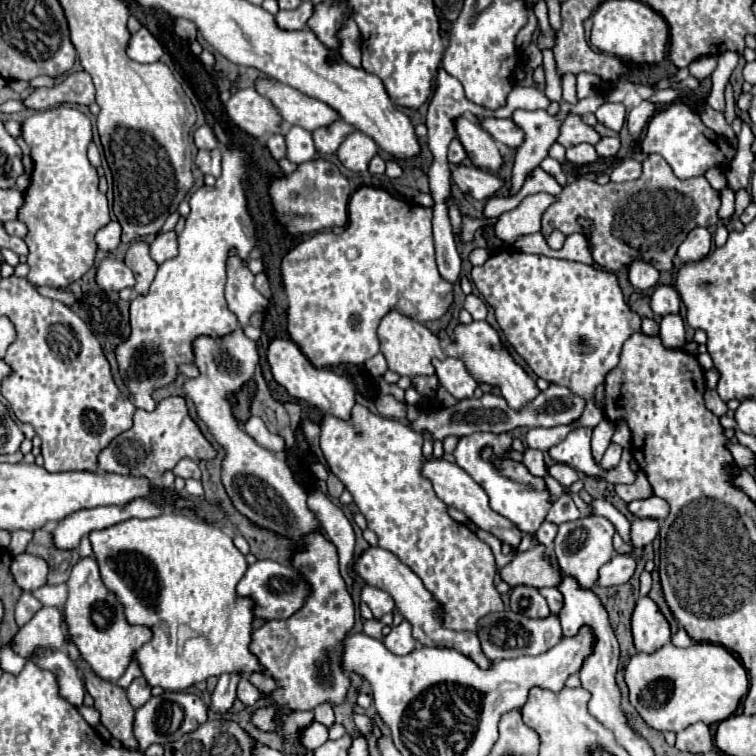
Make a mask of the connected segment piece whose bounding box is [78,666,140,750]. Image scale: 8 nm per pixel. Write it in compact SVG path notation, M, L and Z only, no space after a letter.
M78 666L86 678L86 690L94 698L94 708L102 714L102 724L108 728L108 732L122 742L128 750L140 750L138 740L132 734L134 724L134 708L128 702L126 690L118 688L112 682L102 682L102 678L94 678L86 666Z

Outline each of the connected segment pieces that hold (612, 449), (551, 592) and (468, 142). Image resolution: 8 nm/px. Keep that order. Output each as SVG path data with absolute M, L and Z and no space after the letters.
M610 444L608 446L608 450L604 452L604 458L602 458L602 468L604 470L610 470L610 468L616 468L618 466L618 462L620 462L620 458L622 458L622 446L620 444Z
M542 588L540 594L548 600L548 606L550 606L550 612L554 616L558 616L558 612L562 610L562 594L558 588Z
M458 116L454 120L454 128L456 128L456 136L462 142L464 150L468 152L468 158L472 160L474 166L478 168L488 168L492 172L498 172L502 166L502 156L498 150L496 140L476 122Z

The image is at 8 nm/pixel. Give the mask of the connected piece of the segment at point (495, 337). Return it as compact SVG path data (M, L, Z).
M488 322L458 324L454 328L454 340L444 348L444 352L446 356L454 356L462 360L466 364L466 370L478 384L490 384L490 386L500 388L500 396L508 402L512 410L522 410L528 402L532 402L540 394L536 380L530 378L530 374L512 358L498 330L490 326Z

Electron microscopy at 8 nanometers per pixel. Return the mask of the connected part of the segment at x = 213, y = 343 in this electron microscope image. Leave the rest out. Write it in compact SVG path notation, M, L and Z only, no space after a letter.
M236 328L222 338L194 338L192 352L200 376L188 378L182 384L182 392L194 402L198 418L208 426L214 440L226 450L222 460L222 484L232 498L232 504L252 522L304 546L294 554L292 564L310 582L312 596L294 616L282 622L266 622L262 628L256 628L254 654L258 654L258 660L266 666L266 676L278 682L274 698L280 704L286 704L292 710L314 710L324 702L340 704L350 688L350 680L342 666L338 666L338 658L342 658L342 638L346 638L348 630L354 626L354 602L338 570L336 546L320 534L318 520L306 504L308 494L294 480L286 458L256 444L254 438L238 426L230 406L230 396L254 378L256 366L260 364L256 342L246 338L242 328Z

